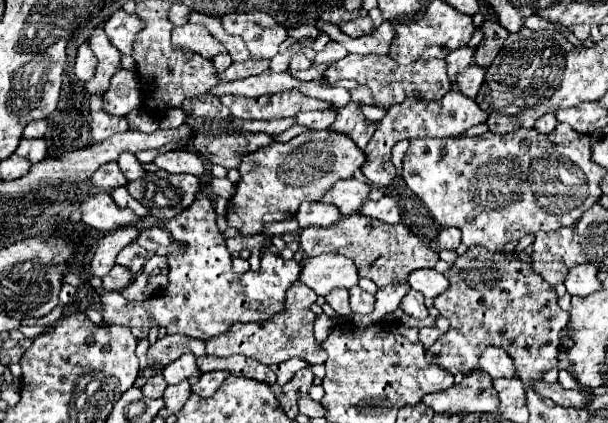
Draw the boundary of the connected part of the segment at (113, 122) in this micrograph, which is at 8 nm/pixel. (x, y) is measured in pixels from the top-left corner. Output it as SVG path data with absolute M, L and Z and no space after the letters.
M96 93L90 97L90 115L92 115L92 137L96 143L128 129L128 121L124 117L114 117L104 111L104 93Z

